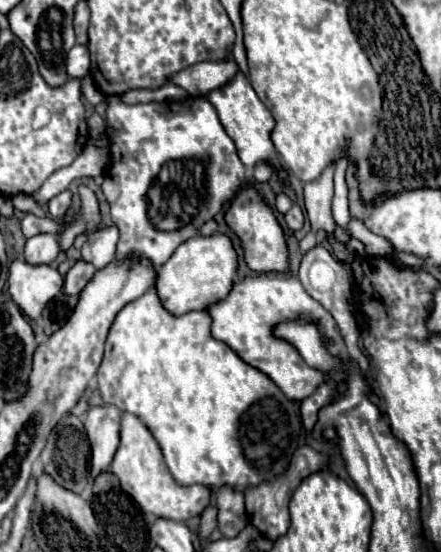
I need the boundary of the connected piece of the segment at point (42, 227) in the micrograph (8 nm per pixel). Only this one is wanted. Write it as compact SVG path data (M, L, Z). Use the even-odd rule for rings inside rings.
M27 215L23 221L21 221L21 229L23 229L23 235L29 239L29 237L35 237L39 233L55 233L59 235L61 231L65 231L66 225L64 223L58 222L51 217L35 217L35 215Z

